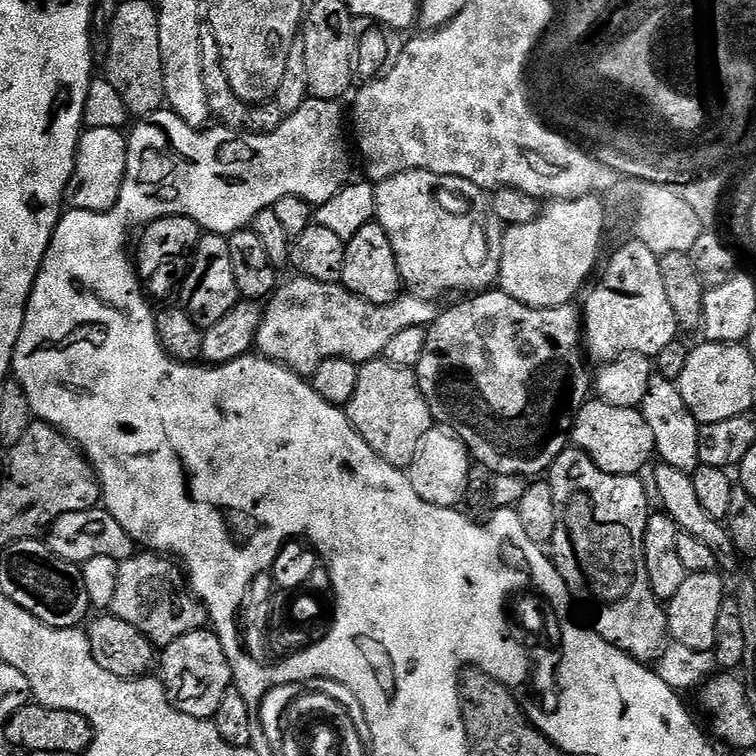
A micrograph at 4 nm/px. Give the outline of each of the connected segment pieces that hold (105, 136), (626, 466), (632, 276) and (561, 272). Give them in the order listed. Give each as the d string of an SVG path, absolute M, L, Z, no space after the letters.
M87 129L81 135L76 147L74 174L64 191L69 209L109 212L118 202L122 182L126 178L126 158L128 157L128 137L121 130Z
M599 398L589 399L582 406L572 424L570 440L592 459L594 466L615 476L640 476L656 456L654 430L650 430L650 422L646 422L643 412L639 408L610 406Z
M639 242L624 244L608 260L608 265L599 273L600 281L591 285L592 293L583 297L582 303L582 336L586 341L586 352L599 362L617 360L631 352L643 356L657 357L667 345L678 340L678 327L673 307L669 303L669 295L665 291L665 283L660 269L660 257L650 250L650 246Z
M596 194L579 196L577 200L554 200L545 203L534 222L514 224L505 231L499 287L506 294L510 294L510 298L518 298L518 302L526 306L560 308L563 304L571 304L577 299L576 295L581 295L580 287L589 283L588 275L597 271L596 259L600 256L600 242L603 238L604 204Z

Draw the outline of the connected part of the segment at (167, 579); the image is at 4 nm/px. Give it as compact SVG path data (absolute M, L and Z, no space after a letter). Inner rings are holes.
M140 550L128 560L120 561L118 570L118 587L114 590L114 602L111 615L122 618L122 622L130 622L130 626L138 629L144 637L157 649L162 650L174 642L174 638L182 638L182 634L197 632L209 623L208 609L186 590L186 576L179 563L173 562L167 555Z

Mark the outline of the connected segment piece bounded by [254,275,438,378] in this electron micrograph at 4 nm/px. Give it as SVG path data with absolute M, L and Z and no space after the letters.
M297 275L295 279L288 280L285 284L283 281L267 301L254 348L267 360L284 364L291 372L297 372L305 378L311 378L314 370L318 370L318 366L322 366L326 358L346 358L359 366L383 357L386 345L395 335L407 330L409 326L427 328L435 322L438 315L437 305L433 301L411 294L402 294L393 304L375 304L358 298L358 294L354 294L341 283L327 284L302 275Z

